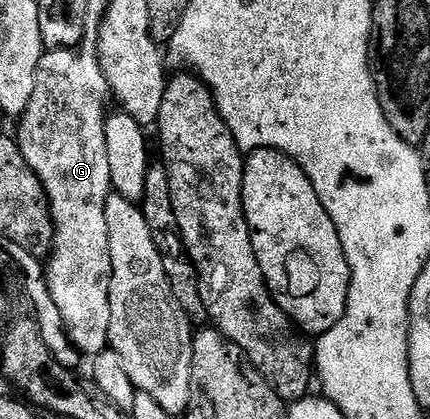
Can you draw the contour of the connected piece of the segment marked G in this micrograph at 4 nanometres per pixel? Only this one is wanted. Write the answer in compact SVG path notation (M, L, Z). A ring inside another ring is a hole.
M87 38L82 41L80 47L75 50L72 48L56 48L43 51L40 58L40 66L36 74L36 90L32 94L32 102L28 102L28 110L20 117L22 124L16 131L16 139L28 166L40 178L44 186L47 198L50 199L50 213L54 219L54 246L50 249L50 255L45 261L46 269L44 275L46 285L52 294L52 302L60 309L60 316L64 318L64 326L68 338L78 347L78 351L83 357L93 358L107 351L110 343L110 327L112 326L112 302L110 301L110 279L114 271L112 270L112 258L110 257L110 231L108 230L108 218L106 217L106 203L112 195L110 187L110 175L108 174L108 142L106 141L106 117L108 107L106 108L106 96L111 95L110 84L106 80L105 73L102 72L102 61L98 59L98 45L93 39Z

